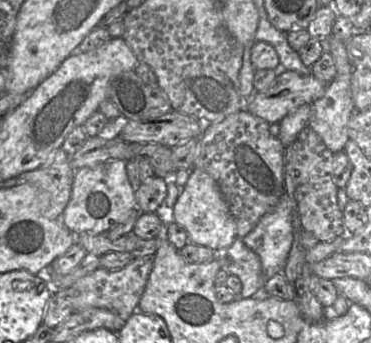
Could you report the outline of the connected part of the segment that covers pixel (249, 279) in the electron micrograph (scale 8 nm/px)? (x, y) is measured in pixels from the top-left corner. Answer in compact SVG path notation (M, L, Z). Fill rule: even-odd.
M236 238L227 248L225 258L227 274L233 274L241 281L241 298L251 297L260 288L264 288L259 257L245 246L242 238Z

